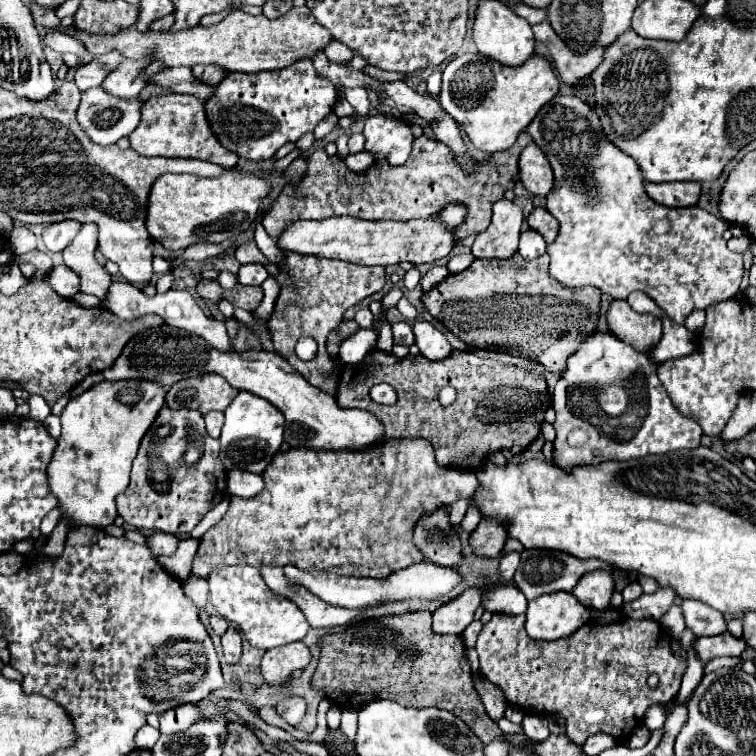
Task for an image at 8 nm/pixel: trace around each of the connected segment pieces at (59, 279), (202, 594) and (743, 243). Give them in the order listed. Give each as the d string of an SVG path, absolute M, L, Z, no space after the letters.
M58 265L50 273L50 285L58 295L70 299L80 291L80 275L66 265Z
M190 575L184 581L184 591L188 591L188 597L192 597L192 601L198 605L198 609L206 607L206 601L208 601L208 583L206 583L206 579Z
M746 235L740 237L732 237L728 240L728 248L735 253L744 253L749 247L749 237Z

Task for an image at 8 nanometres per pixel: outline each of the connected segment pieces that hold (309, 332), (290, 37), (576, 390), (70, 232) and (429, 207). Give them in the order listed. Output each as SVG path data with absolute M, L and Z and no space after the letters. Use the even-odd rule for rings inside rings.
M286 253L286 261L280 265L278 281L282 285L282 291L278 295L274 313L270 317L270 331L276 351L298 371L302 373L312 385L324 389L324 369L330 373L336 369L336 373L328 379L328 391L330 395L336 395L336 377L342 369L342 363L328 355L326 351L326 337L332 329L336 329L342 323L344 311L356 303L360 303L364 297L380 291L386 281L384 267L360 267L354 263L334 261L334 259L320 259L320 257L308 257L300 253ZM300 337L314 337L318 343L318 353L312 361L298 359L294 345Z
M292 7L286 15L278 19L268 19L264 15L254 17L244 11L230 11L220 23L196 29L182 31L138 31L134 25L122 29L114 35L94 35L86 31L78 31L76 27L54 27L54 31L62 31L70 37L80 39L86 47L92 47L92 55L102 55L108 51L120 51L126 59L142 59L152 57L160 61L164 67L192 67L196 63L202 65L218 65L228 71L242 73L258 73L268 69L282 69L284 65L292 65L298 59L312 59L318 49L324 49L332 35L312 17L308 7Z
M592 333L582 345L580 349L568 357L568 367L562 373L562 377L558 379L554 393L552 393L552 407L556 411L556 421L554 421L554 429L556 429L556 439L554 439L554 451L552 451L552 463L564 471L570 471L578 465L592 465L592 463L604 463L608 459L612 461L628 461L628 459L636 459L636 457L644 457L644 455L652 455L652 453L668 453L674 449L696 449L700 445L700 437L702 437L702 429L700 425L696 425L696 421L684 417L674 405L672 401L668 401L668 393L664 393L664 387L660 385L660 379L656 377L656 363L648 361L646 353L638 353L634 347L630 347L628 343L616 339L610 333Z
M60 221L60 223L52 223L52 225L46 225L44 231L42 231L42 241L44 241L44 247L50 249L50 251L64 251L72 239L76 237L76 233L80 231L80 223L78 221Z
M522 133L520 141L516 141L512 149L506 149L504 153L494 153L486 165L478 163L472 173L464 173L464 169L456 165L452 153L448 153L448 147L424 135L414 139L412 155L404 165L390 167L386 161L380 161L362 175L346 169L344 161L340 161L336 155L328 157L324 149L318 149L308 157L308 171L302 181L296 187L286 185L276 203L272 203L272 207L266 211L264 229L274 241L278 241L284 225L298 219L354 215L370 221L410 221L418 217L434 217L448 203L460 203L468 211L464 225L456 227L456 239L462 241L464 237L482 233L488 227L492 205L504 197L504 191L514 187L518 175L518 157L522 149L530 143L532 137L528 133Z

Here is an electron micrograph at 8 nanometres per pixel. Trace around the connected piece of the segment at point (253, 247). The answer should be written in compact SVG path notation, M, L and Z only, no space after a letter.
M250 240L235 249L235 257L240 264L262 263L268 272L279 272L276 265L272 264L258 249L255 240Z

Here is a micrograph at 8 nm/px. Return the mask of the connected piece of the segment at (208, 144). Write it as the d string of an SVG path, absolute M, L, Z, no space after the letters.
M168 93L168 95L158 95L150 97L144 107L142 107L142 121L140 125L130 133L130 143L132 149L136 149L140 155L148 157L174 157L174 159L202 159L210 163L218 163L224 169L232 169L238 163L236 153L228 153L216 137L212 137L212 131L208 129L208 121L204 117L204 103L192 95L178 95L178 93Z

